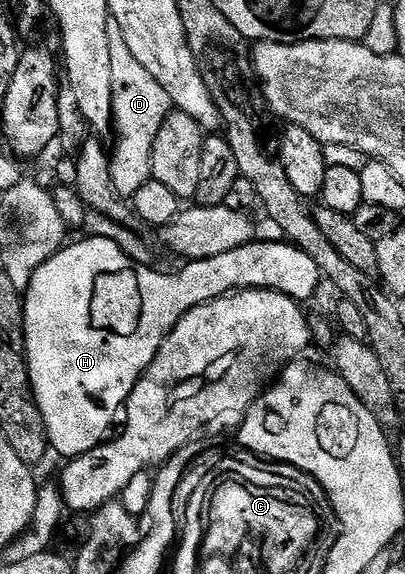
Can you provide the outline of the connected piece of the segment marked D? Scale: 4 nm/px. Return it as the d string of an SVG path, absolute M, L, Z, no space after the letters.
M108 22L109 33L109 70L112 74L113 99L111 117L115 139L115 152L109 155L111 181L119 195L132 197L147 180L151 179L151 150L153 141L159 132L159 126L171 114L171 98L159 82L152 77L149 69L129 53L129 45L125 45L125 37L121 29Z

